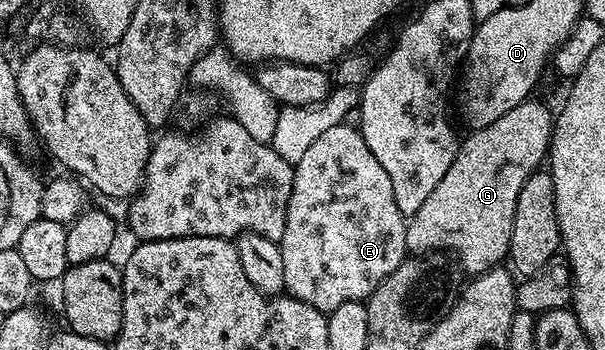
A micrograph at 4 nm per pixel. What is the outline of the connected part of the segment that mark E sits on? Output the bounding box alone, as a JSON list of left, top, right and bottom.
[280,124,408,314]

